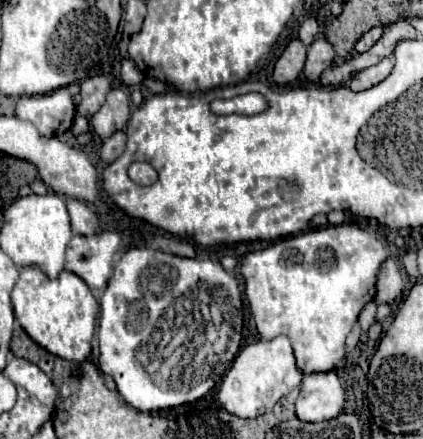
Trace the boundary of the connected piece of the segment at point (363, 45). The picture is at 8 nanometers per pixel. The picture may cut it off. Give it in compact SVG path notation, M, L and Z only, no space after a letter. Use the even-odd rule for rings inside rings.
M374 27L374 29L370 29L370 31L368 31L366 35L362 35L360 41L356 43L356 51L358 51L358 53L368 51L380 37L382 37L382 27Z

